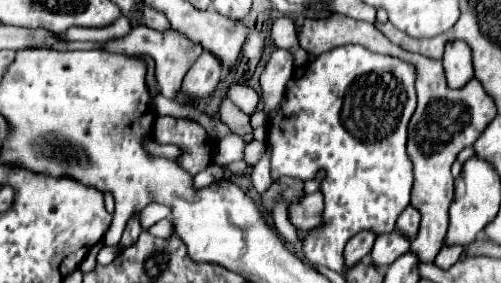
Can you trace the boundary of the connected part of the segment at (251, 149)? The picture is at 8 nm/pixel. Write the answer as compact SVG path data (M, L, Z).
M257 140L249 142L245 146L245 162L251 164L251 166L255 166L259 162L259 158L263 156L263 152L265 152L265 144L263 142L257 142Z

